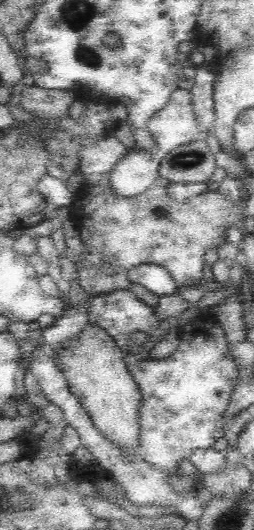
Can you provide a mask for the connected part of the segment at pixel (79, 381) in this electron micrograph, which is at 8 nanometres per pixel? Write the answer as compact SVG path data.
M88 324L78 336L60 344L56 352L56 366L64 372L70 392L80 400L80 404L88 410L94 426L112 442L126 450L134 450L138 454L138 406L142 402L140 390L124 364L124 350L118 348L116 340L108 334L108 330L100 326Z

